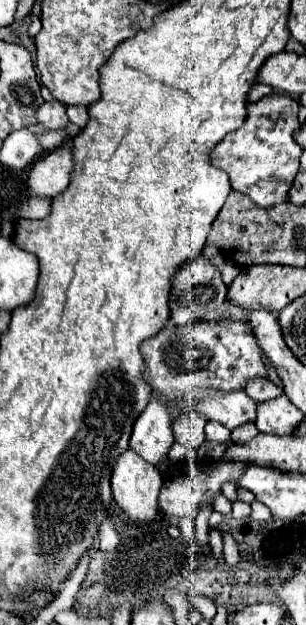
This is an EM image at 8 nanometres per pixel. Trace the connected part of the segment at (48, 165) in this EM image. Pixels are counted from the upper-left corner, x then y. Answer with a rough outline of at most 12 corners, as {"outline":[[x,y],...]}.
{"outline":[[56,148],[28,172],[30,196],[54,198],[74,168],[72,150]]}

